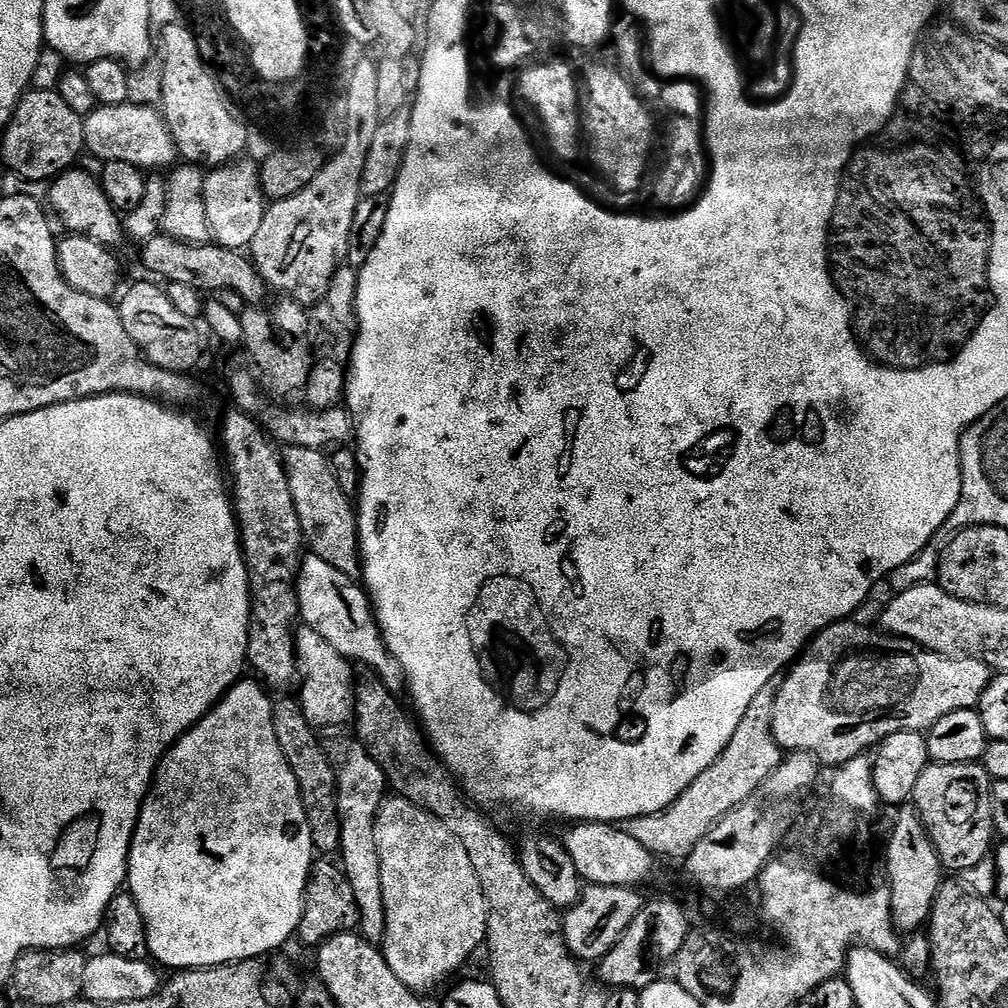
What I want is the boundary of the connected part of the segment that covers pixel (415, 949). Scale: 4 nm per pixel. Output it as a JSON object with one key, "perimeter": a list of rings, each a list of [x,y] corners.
{"perimeter":[[[389,795],[376,815],[376,837],[378,838],[378,858],[382,858],[382,902],[386,906],[386,934],[382,951],[390,970],[394,970],[398,982],[402,982],[408,989],[417,994],[425,994],[431,988],[436,988],[447,976],[452,976],[476,951],[481,951],[482,945],[488,939],[488,903],[486,894],[482,894],[482,882],[478,882],[478,874],[474,870],[474,862],[470,862],[470,854],[466,854],[466,846],[458,842],[446,822],[442,822],[426,809],[419,808],[405,796]]]}

